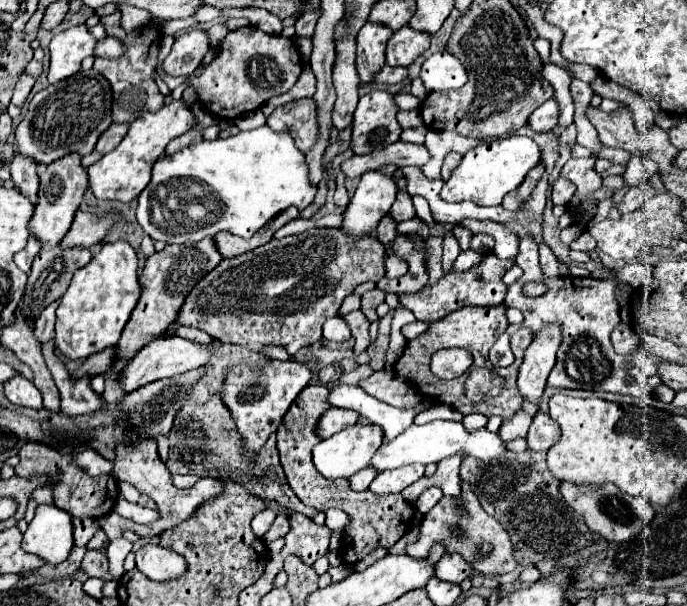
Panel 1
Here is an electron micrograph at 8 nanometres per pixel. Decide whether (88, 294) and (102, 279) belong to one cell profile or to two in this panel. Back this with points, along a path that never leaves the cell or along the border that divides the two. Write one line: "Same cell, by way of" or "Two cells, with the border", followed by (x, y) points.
Same cell, by way of (91, 283)

